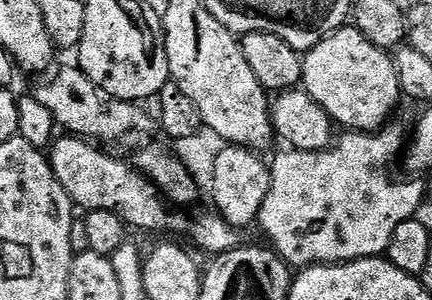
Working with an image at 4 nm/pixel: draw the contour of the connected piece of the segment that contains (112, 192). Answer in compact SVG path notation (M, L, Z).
M58 137L55 138L48 151L50 167L56 173L56 181L64 185L64 193L73 201L75 208L87 211L103 211L104 213L116 213L127 228L139 227L142 231L182 231L186 227L185 214L174 213L170 215L171 208L167 206L161 195L154 190L147 180L143 179L129 162L117 159L114 155L109 155L109 150L95 145L81 137Z

